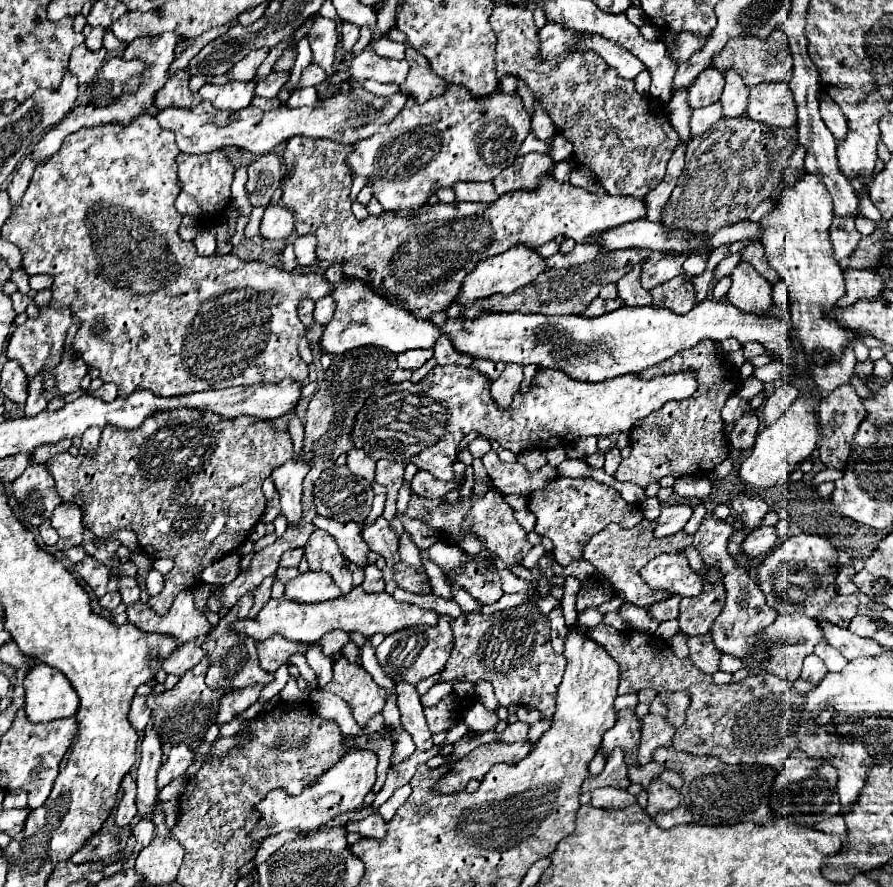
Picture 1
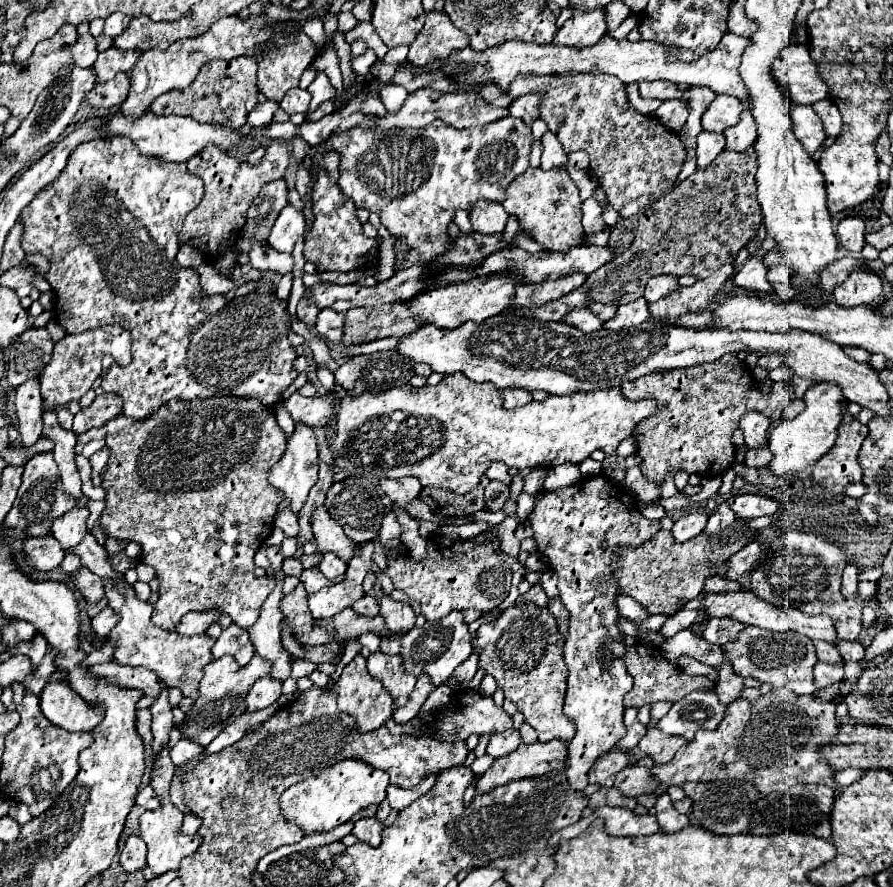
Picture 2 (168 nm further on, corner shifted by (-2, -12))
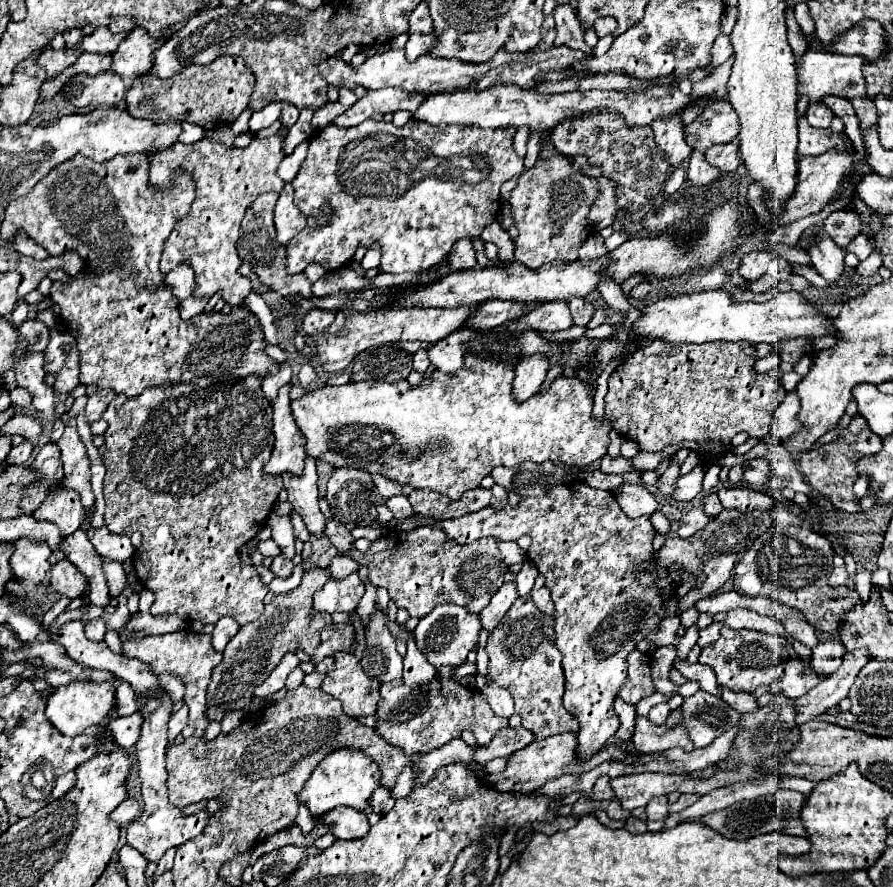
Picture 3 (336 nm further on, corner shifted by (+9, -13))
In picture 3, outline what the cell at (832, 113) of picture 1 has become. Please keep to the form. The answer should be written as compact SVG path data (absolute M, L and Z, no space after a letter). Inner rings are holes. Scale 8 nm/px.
M812 102L812 104L808 106L808 110L806 110L806 120L808 120L808 124L814 126L814 128L820 128L820 130L830 128L832 118L834 118L834 114L832 114L832 110L830 110L824 102Z

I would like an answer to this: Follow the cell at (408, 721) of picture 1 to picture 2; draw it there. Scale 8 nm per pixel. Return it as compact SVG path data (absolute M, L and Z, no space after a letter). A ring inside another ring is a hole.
M381 651L371 653L367 659L367 669L371 677L379 679L385 689L391 693L395 705L405 705L409 701L409 695L415 687L415 677L405 673L403 669L403 657L401 655L385 655Z

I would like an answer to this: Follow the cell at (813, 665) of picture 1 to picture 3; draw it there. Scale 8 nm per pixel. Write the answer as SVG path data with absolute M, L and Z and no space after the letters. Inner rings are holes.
M822 642L812 650L812 658L810 658L810 670L814 674L818 674L820 678L826 678L830 674L834 674L834 670L838 670L842 656L844 656L846 648L840 642Z

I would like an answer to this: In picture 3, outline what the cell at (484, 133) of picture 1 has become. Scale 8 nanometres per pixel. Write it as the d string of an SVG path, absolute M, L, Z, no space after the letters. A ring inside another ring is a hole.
M366 120L352 128L326 126L310 138L308 154L292 186L294 204L304 214L318 216L318 208L328 202L334 208L334 216L328 224L306 228L288 242L286 272L298 274L310 262L326 270L338 270L352 260L358 244L368 246L372 240L378 240L382 248L382 272L404 274L438 264L448 256L456 240L480 236L482 228L496 220L500 210L500 186L524 172L524 158L516 154L512 138L512 130L460 128L448 124L432 126L420 120L410 120L402 128L376 120Z

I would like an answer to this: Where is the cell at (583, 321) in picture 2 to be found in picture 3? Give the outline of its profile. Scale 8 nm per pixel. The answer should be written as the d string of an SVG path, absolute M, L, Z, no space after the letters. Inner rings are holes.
M544 302L530 306L530 310L520 318L510 322L510 330L540 330L540 332L560 332L570 328L574 322L570 318L570 308L566 302Z

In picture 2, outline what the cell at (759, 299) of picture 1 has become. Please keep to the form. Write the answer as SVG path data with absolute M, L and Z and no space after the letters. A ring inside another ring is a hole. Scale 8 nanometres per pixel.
M749 257L743 269L733 277L737 287L749 289L749 291L759 291L759 293L771 293L773 287L767 281L767 267L759 257Z

